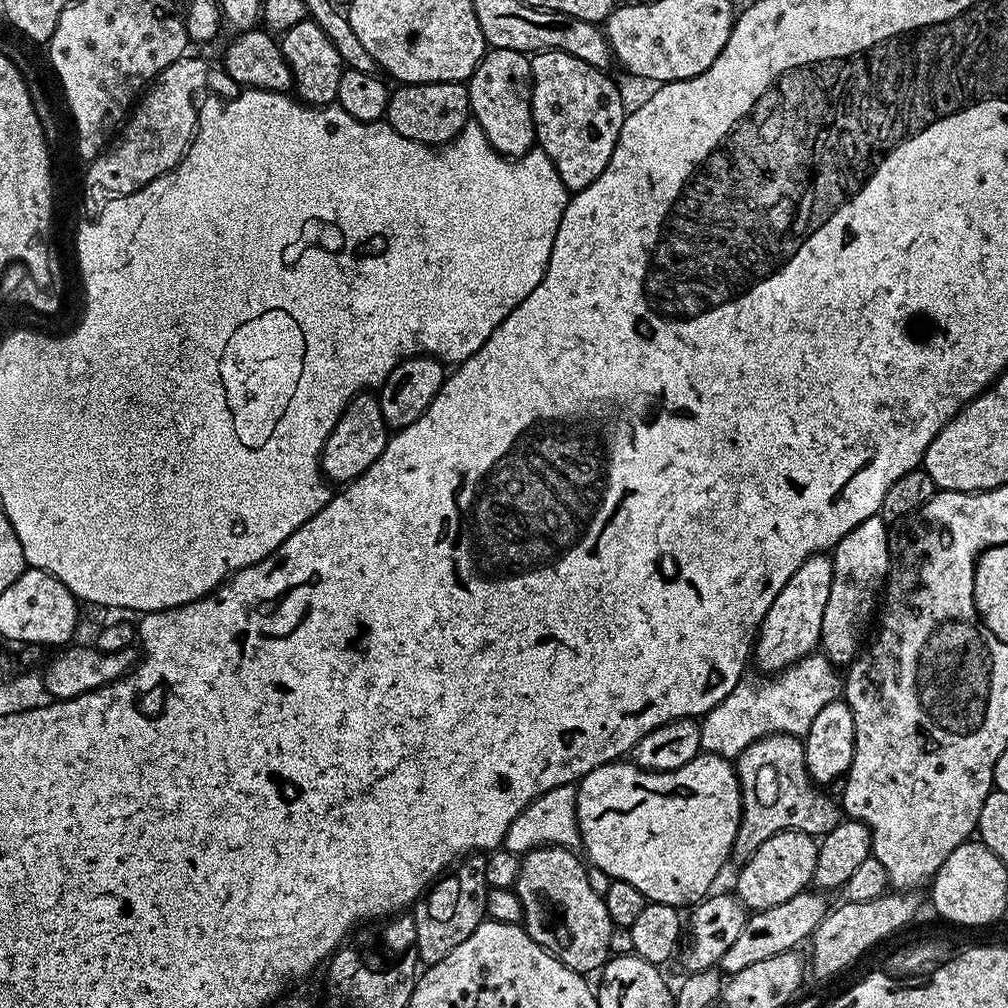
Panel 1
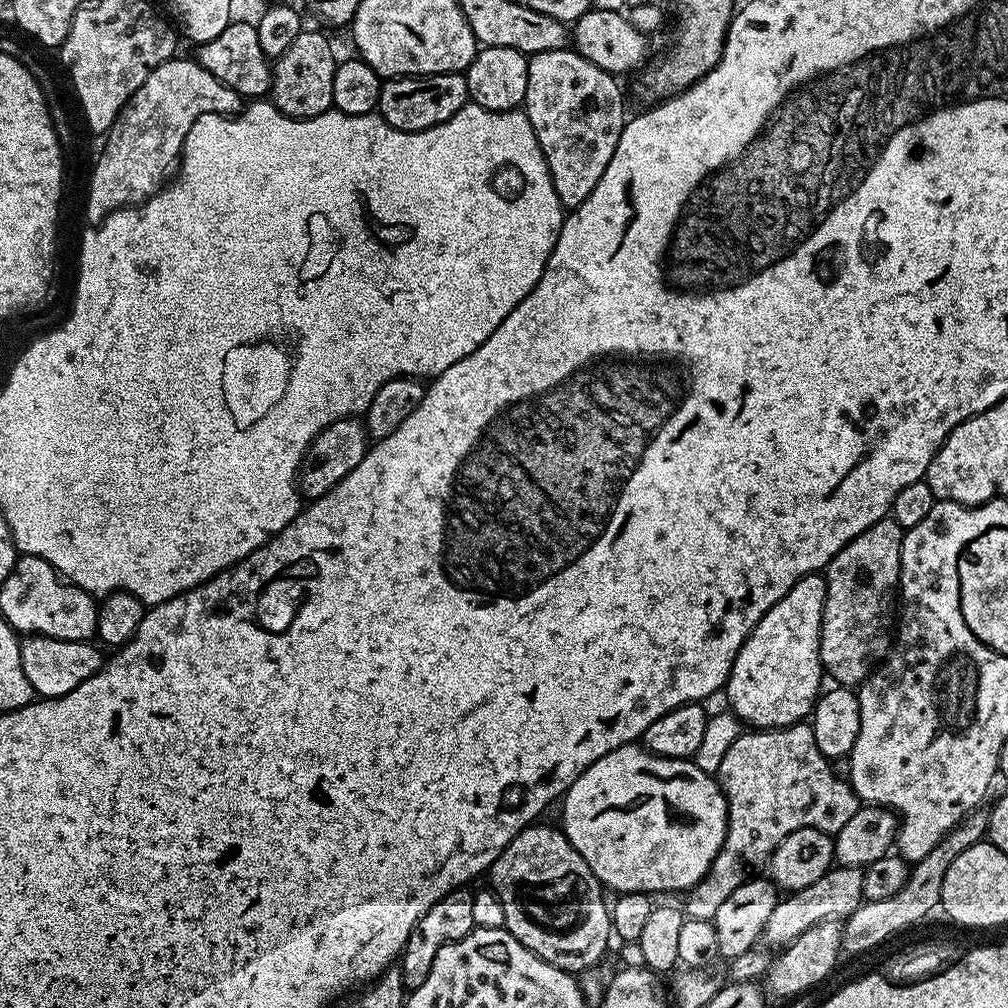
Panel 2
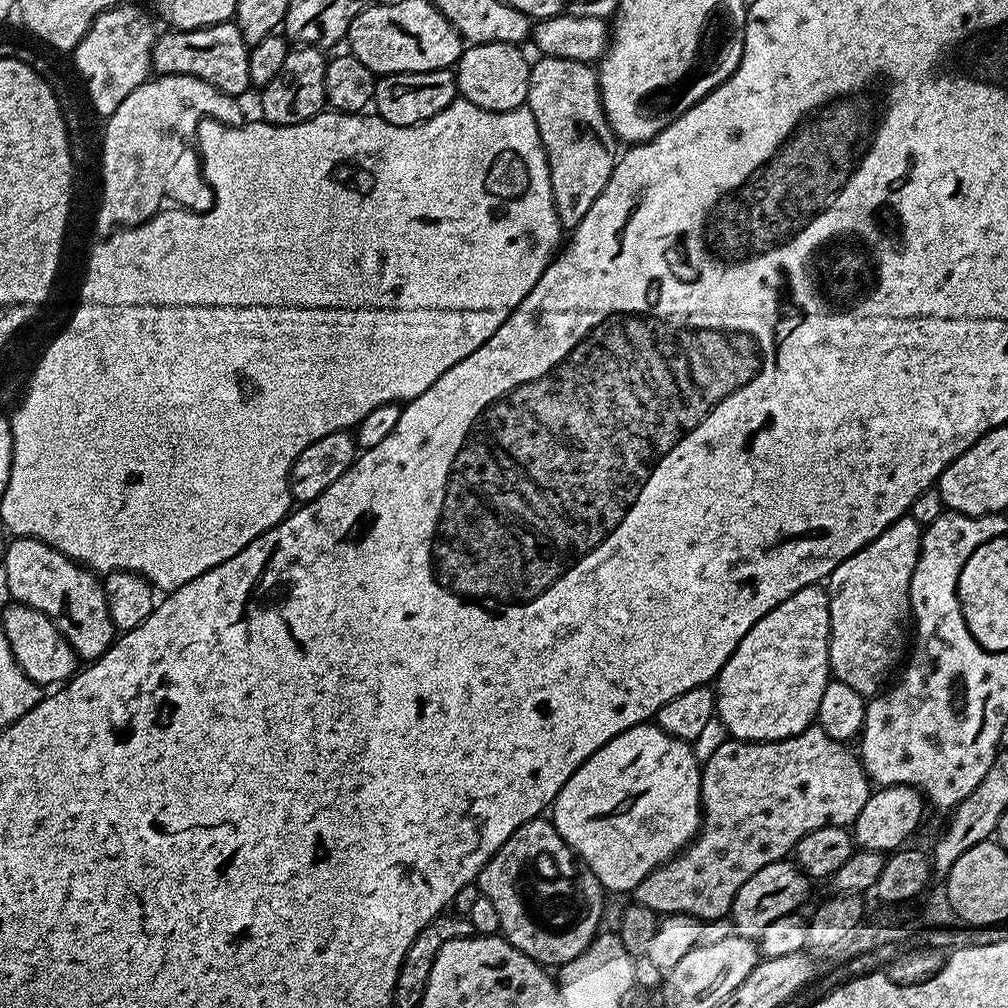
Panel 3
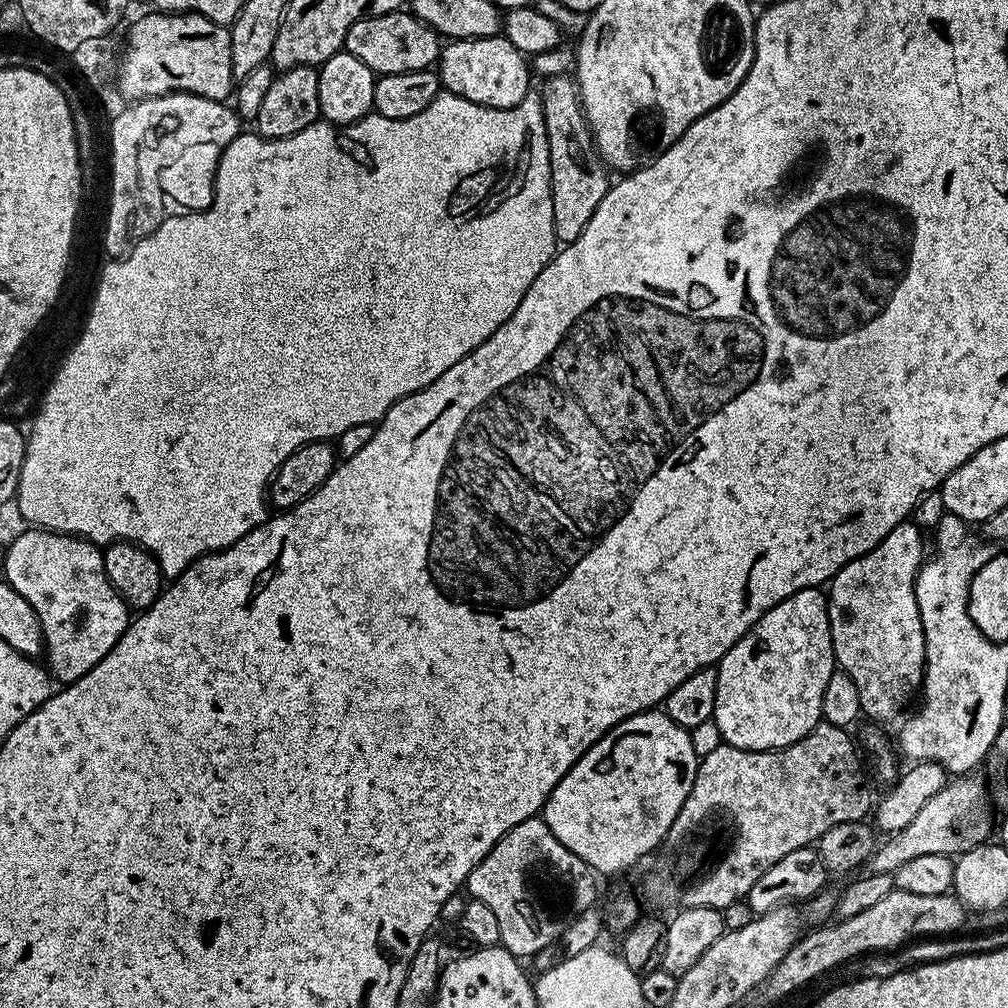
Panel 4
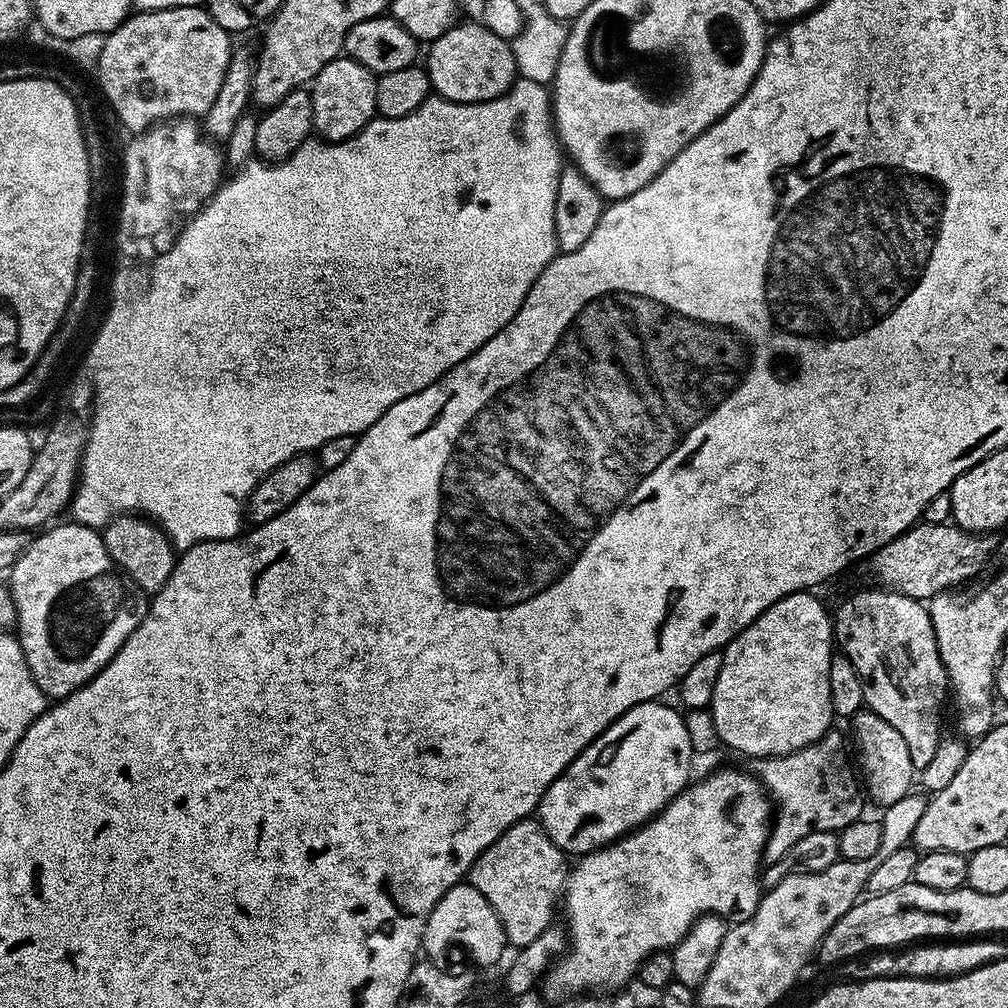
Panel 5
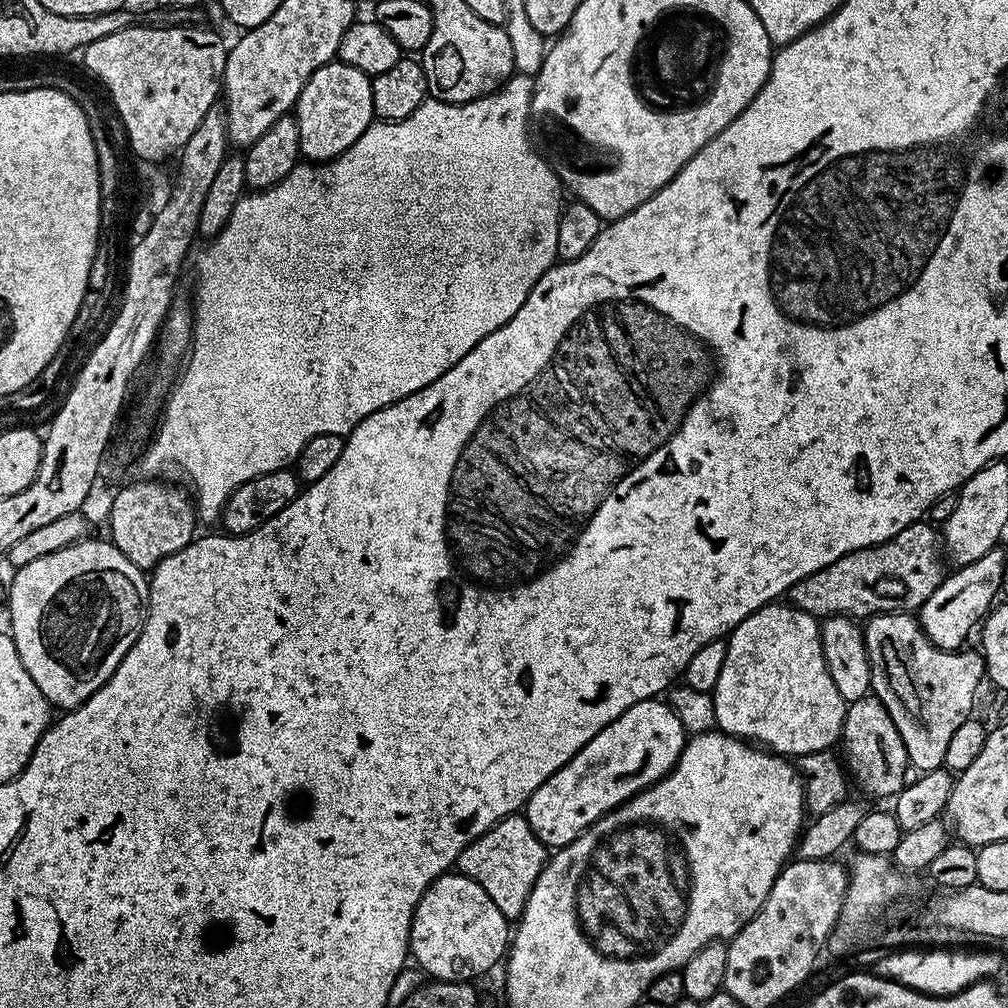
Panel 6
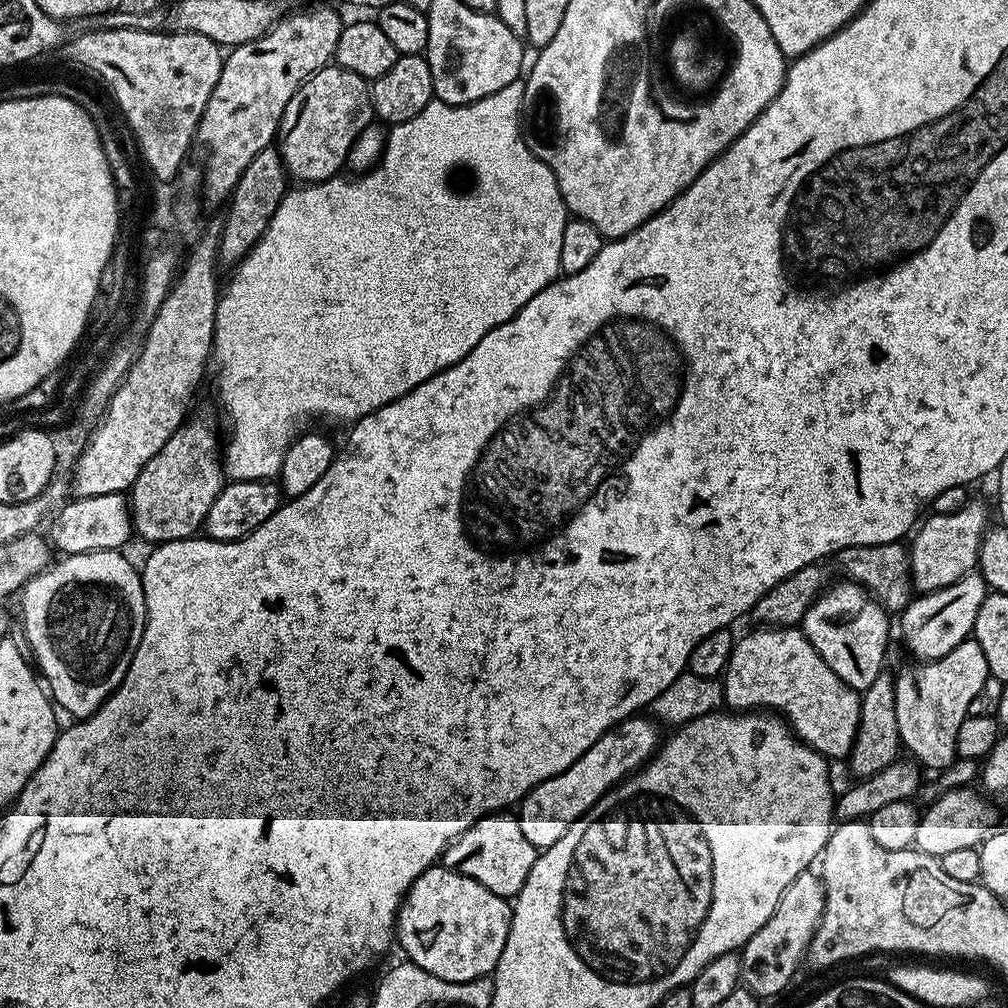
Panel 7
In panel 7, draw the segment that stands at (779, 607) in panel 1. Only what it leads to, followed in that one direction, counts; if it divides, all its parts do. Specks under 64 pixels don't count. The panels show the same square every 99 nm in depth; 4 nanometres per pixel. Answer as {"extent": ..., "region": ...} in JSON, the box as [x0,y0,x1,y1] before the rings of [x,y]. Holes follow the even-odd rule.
{"extent":[722,626,861,758],"region":[[[760,626],[757,629],[757,632],[746,633],[741,640],[739,637],[732,645],[732,653],[728,659],[728,666],[722,673],[724,704],[732,710],[775,710],[788,721],[789,728],[796,733],[799,740],[803,744],[809,744],[815,752],[821,752],[825,758],[833,758],[832,756],[848,758],[855,744],[856,732],[859,730],[861,693],[852,689],[846,682],[842,682],[842,678],[838,678],[838,674],[834,674],[834,670],[830,670],[830,666],[826,666],[822,654],[818,654],[818,650],[814,650],[814,646],[805,638],[803,631],[799,627],[778,628],[775,626]]]}

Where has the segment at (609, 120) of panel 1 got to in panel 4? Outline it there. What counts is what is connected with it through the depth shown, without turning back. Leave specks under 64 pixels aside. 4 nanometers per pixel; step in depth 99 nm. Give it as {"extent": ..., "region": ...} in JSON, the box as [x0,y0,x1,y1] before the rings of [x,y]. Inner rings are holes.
{"extent":[538,75,610,245],"region":[[[571,75],[549,76],[543,81],[544,93],[538,99],[544,106],[544,121],[552,167],[552,201],[554,202],[554,234],[561,245],[574,242],[586,230],[598,202],[606,198],[610,187],[609,169],[600,158],[592,139],[584,109],[580,106],[580,90]]]}

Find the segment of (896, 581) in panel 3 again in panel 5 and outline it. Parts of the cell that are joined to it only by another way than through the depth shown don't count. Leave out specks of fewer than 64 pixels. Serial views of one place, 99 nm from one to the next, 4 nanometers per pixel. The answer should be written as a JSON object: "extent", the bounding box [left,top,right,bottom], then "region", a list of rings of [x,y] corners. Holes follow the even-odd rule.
{"extent":[834,586,950,770],"region":[[[871,586],[848,596],[834,608],[834,644],[854,666],[861,680],[862,694],[866,708],[890,722],[902,734],[910,748],[910,759],[916,770],[930,766],[934,750],[938,750],[940,715],[944,712],[944,699],[949,699],[950,685],[948,672],[936,645],[936,635],[932,629],[932,616],[921,601],[889,592],[887,588]]]}

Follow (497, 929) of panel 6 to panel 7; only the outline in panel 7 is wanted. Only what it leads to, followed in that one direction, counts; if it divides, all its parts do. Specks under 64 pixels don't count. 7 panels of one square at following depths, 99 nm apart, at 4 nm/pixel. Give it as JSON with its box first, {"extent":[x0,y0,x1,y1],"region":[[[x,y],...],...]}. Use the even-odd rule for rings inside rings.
{"extent":[395,866,512,982],"region":[[[433,866],[427,868],[415,882],[408,887],[408,893],[404,896],[404,900],[400,903],[400,912],[396,916],[395,939],[398,941],[398,948],[404,951],[403,955],[411,960],[413,964],[422,966],[422,970],[426,970],[430,974],[434,974],[434,978],[446,978],[446,982],[470,982],[476,980],[479,976],[487,976],[495,973],[498,958],[502,958],[502,950],[506,946],[506,938],[510,934],[510,922],[512,921],[512,904],[505,897],[494,894],[490,890],[486,890],[486,886],[482,886],[478,882],[474,882],[474,878],[466,878],[462,874],[458,874],[454,870],[443,866]]]}

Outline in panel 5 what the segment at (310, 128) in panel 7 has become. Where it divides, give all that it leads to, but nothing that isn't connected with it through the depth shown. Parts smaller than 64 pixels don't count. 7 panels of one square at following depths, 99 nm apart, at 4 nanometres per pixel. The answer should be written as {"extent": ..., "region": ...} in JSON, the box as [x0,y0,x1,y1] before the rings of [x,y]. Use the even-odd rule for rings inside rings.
{"extent":[312,58,377,142],"region":[[[337,58],[331,60],[312,79],[312,127],[319,139],[329,142],[345,140],[358,134],[377,115],[376,110],[377,77],[357,60]]]}

